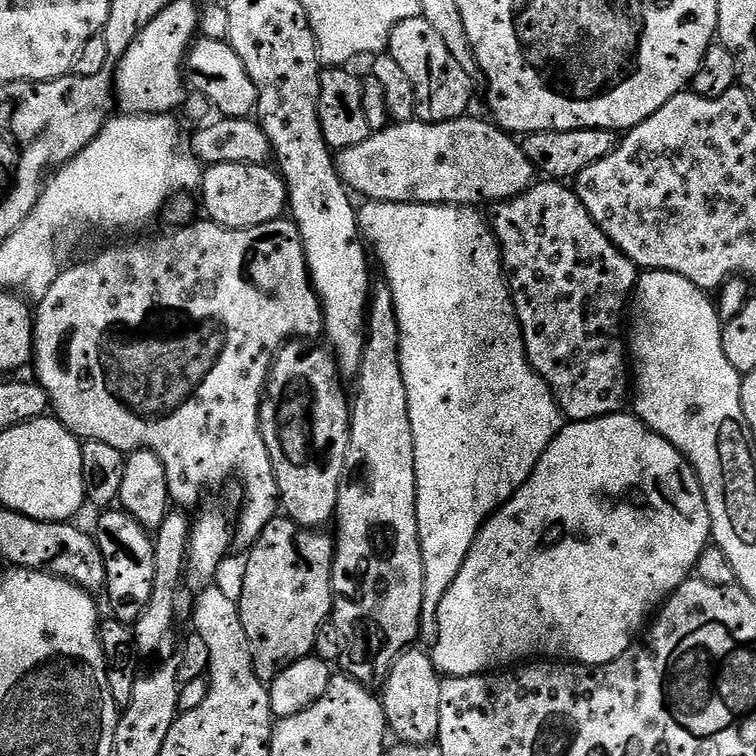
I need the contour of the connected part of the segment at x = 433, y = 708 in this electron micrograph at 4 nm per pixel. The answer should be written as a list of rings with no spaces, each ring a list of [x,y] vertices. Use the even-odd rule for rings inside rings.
[[[413,646],[402,652],[388,672],[387,680],[383,681],[382,703],[388,719],[388,731],[397,736],[401,744],[431,744],[438,734],[438,705],[442,699],[442,676],[437,672],[431,655],[427,651],[419,652],[419,647]]]

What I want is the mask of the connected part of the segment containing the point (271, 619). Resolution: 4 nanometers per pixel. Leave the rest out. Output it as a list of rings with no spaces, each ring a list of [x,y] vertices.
[[[287,518],[272,520],[262,530],[255,544],[247,549],[244,581],[240,584],[238,607],[246,638],[252,643],[252,661],[259,680],[270,682],[286,666],[294,666],[302,658],[313,655],[318,630],[329,623],[332,614],[332,554],[334,540],[327,531],[304,528]]]

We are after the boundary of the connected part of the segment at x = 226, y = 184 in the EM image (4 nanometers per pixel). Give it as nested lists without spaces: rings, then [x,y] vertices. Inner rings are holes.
[[[209,164],[198,189],[204,195],[207,219],[224,228],[253,228],[274,222],[288,208],[288,186],[275,167],[263,164]]]

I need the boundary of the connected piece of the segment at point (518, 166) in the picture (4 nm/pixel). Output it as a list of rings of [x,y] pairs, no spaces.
[[[411,119],[389,123],[380,132],[373,132],[366,142],[358,146],[341,148],[335,153],[336,173],[345,188],[365,201],[377,200],[387,204],[454,204],[476,206],[476,203],[491,205],[509,200],[531,188],[538,171],[524,153],[521,141],[513,138],[495,123],[484,120],[447,120],[441,124],[426,124]]]

